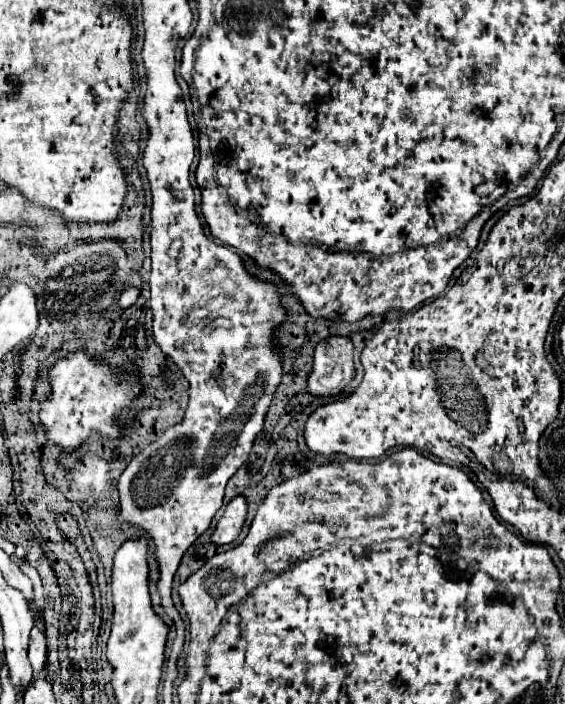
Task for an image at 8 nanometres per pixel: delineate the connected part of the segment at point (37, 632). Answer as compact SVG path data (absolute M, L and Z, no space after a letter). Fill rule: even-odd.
M39 627L31 629L29 661L33 665L33 679L39 679L43 669L47 667L47 641L45 641L45 633Z

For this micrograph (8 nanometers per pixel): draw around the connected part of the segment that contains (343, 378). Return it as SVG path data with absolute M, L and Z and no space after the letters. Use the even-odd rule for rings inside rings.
M327 337L315 349L313 373L307 391L313 395L337 395L353 379L353 343L349 337Z

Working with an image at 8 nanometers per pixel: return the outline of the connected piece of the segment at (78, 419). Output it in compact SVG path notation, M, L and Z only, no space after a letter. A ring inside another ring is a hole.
M69 353L67 357L59 359L53 369L49 371L51 377L51 397L45 405L41 405L41 423L47 429L47 443L45 445L57 445L65 451L77 449L87 437L89 431L97 431L103 437L119 437L119 429L113 425L113 419L117 411L123 407L131 407L133 395L139 393L137 377L123 373L123 381L117 381L111 367L105 363L89 359L85 353Z

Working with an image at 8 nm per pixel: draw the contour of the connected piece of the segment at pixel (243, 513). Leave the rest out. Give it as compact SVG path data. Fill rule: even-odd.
M237 495L235 499L231 499L223 517L219 519L215 533L211 535L211 541L213 543L233 543L243 529L245 517L247 517L247 499L243 495Z

